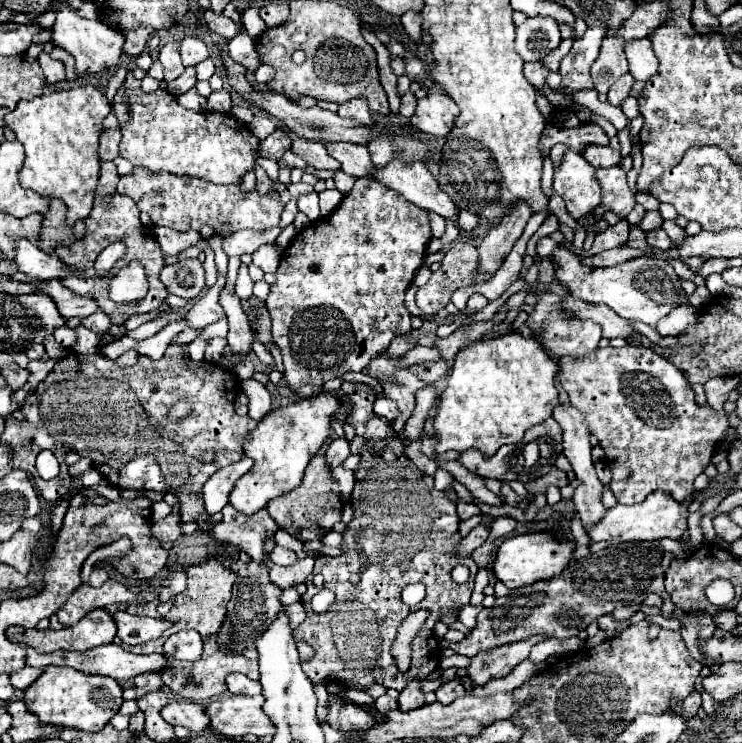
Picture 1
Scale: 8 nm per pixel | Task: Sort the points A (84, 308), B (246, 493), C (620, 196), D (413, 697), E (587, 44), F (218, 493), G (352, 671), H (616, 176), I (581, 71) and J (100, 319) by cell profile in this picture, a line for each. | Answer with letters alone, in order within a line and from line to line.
A
B
C H
D
E I
F
G
J

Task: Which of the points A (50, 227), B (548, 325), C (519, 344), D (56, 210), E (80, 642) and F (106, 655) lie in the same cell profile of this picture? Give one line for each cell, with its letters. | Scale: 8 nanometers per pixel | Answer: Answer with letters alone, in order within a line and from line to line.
A D
B
C
E
F

